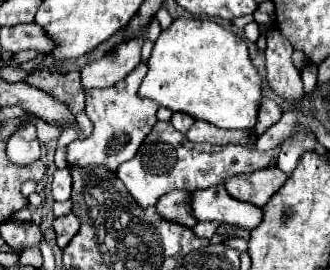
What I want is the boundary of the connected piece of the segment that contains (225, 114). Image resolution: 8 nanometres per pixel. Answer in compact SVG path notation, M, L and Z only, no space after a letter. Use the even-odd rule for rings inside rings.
M175 19L161 31L139 97L153 99L159 107L187 113L223 129L249 129L257 123L261 77L253 67L245 39L209 19Z

